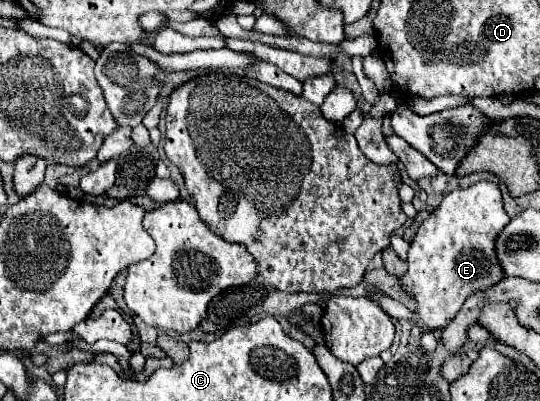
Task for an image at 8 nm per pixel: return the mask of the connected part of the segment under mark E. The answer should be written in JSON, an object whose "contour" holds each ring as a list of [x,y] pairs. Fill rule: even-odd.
{"contour":[[[478,181],[476,185],[470,185],[468,189],[456,189],[444,197],[440,207],[436,207],[428,219],[424,219],[410,243],[408,251],[408,271],[398,279],[400,289],[414,299],[416,311],[414,321],[422,325],[428,331],[444,329],[450,319],[454,319],[454,313],[464,305],[466,297],[470,293],[478,293],[478,289],[488,289],[490,285],[496,285],[504,279],[502,267],[498,265],[498,257],[494,253],[494,239],[502,229],[510,223],[510,217],[504,211],[504,201],[498,185],[492,181]]]}

